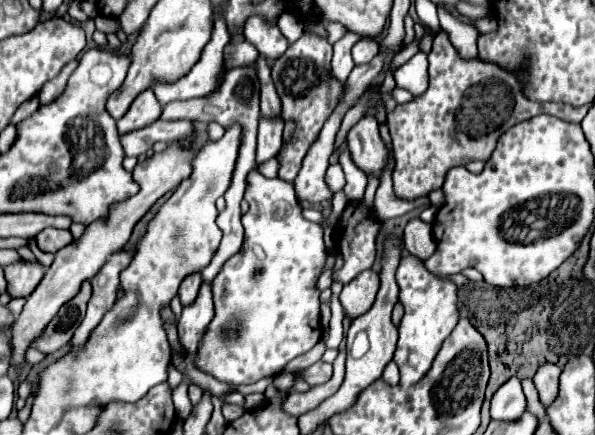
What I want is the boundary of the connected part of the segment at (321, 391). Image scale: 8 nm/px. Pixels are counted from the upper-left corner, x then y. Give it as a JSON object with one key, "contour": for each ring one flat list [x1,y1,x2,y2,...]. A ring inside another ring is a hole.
{"contour":[[346,348,338,350,338,358,334,360,334,376,330,378,330,382,310,388,308,392,292,392,280,404,280,408,290,416,300,416,302,412,314,410,322,400,326,400,328,396,332,396,340,388,340,384,344,380,344,360,346,360]]}

